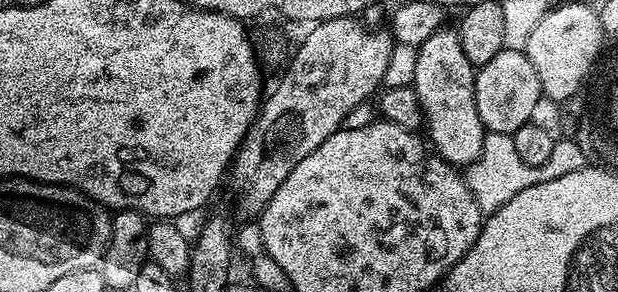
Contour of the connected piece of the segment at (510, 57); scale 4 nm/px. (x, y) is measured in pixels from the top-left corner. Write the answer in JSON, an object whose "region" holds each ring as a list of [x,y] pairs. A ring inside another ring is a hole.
{"region":[[[505,49],[497,53],[497,57],[485,61],[485,65],[475,72],[477,117],[481,117],[484,132],[514,135],[517,129],[521,129],[521,125],[536,118],[535,110],[539,107],[539,99],[543,98],[541,81],[537,81],[537,73],[533,70],[526,51]]]}

